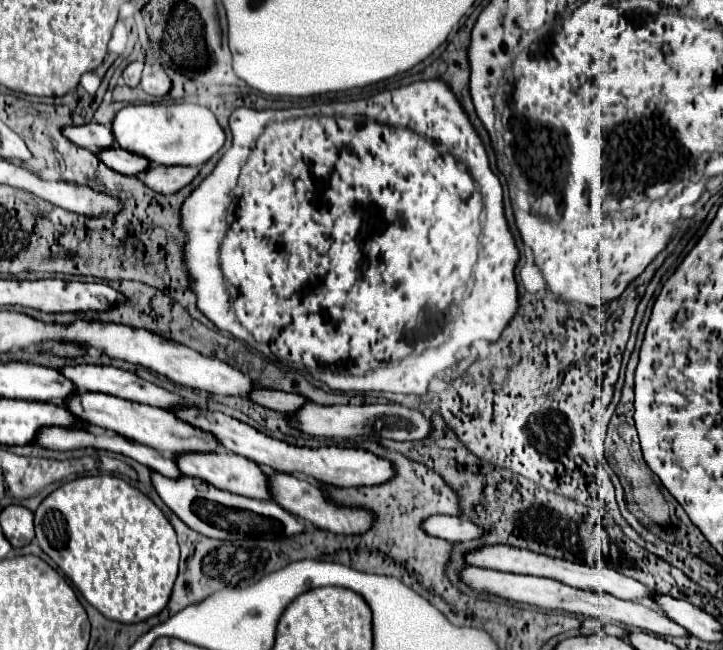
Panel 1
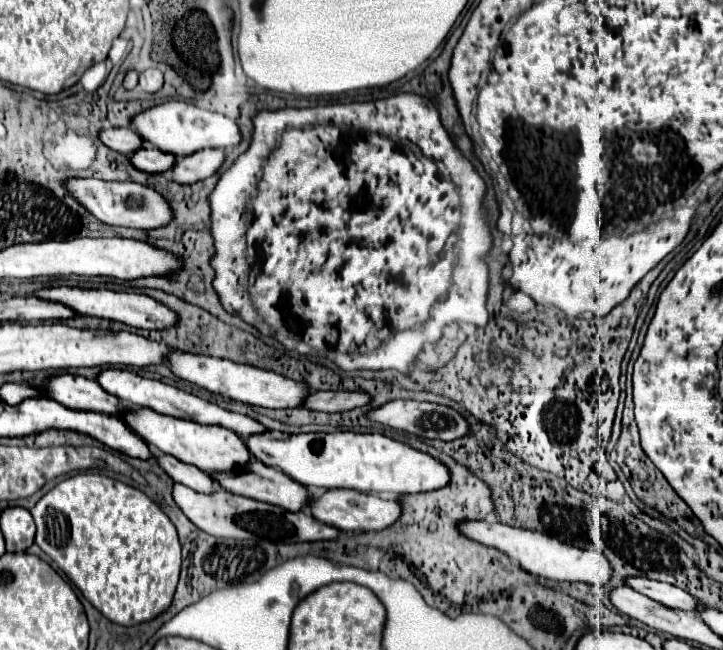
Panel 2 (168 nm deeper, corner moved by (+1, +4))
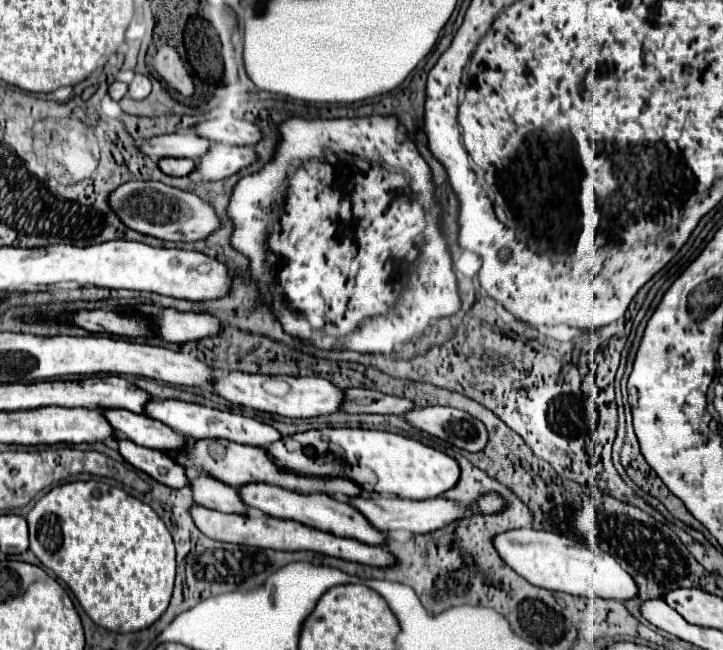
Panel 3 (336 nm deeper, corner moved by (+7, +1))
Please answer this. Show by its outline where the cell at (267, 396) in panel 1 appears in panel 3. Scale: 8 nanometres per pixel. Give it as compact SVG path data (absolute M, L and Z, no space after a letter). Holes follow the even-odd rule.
M348 389L346 391L346 413L394 413L402 415L412 411L416 405L410 399L402 399L396 395L384 395L380 391L370 389Z

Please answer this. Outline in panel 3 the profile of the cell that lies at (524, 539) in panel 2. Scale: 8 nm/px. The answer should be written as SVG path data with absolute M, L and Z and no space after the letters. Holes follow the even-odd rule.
M518 529L496 535L494 547L498 555L524 579L536 587L550 591L562 591L578 597L602 597L628 601L638 597L638 587L634 579L620 567L620 563L600 547L588 547L564 535L538 531L538 529Z

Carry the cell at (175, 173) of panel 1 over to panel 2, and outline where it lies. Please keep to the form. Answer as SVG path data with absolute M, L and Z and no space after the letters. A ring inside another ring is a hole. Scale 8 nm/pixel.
M216 148L194 152L192 156L184 156L176 160L168 176L178 184L192 184L192 182L204 180L222 166L224 156L226 156L226 150L216 150Z

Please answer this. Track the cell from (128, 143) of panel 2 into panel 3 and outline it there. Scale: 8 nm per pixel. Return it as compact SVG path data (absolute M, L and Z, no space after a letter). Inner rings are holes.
M192 131L152 137L146 145L142 145L142 151L146 151L152 159L164 159L164 157L200 159L202 155L208 153L208 149L210 149L210 141L202 139Z

